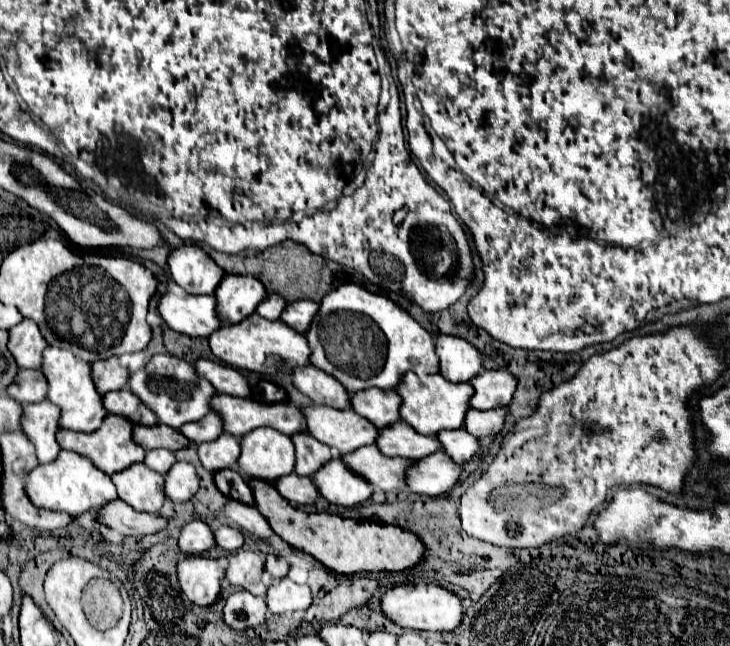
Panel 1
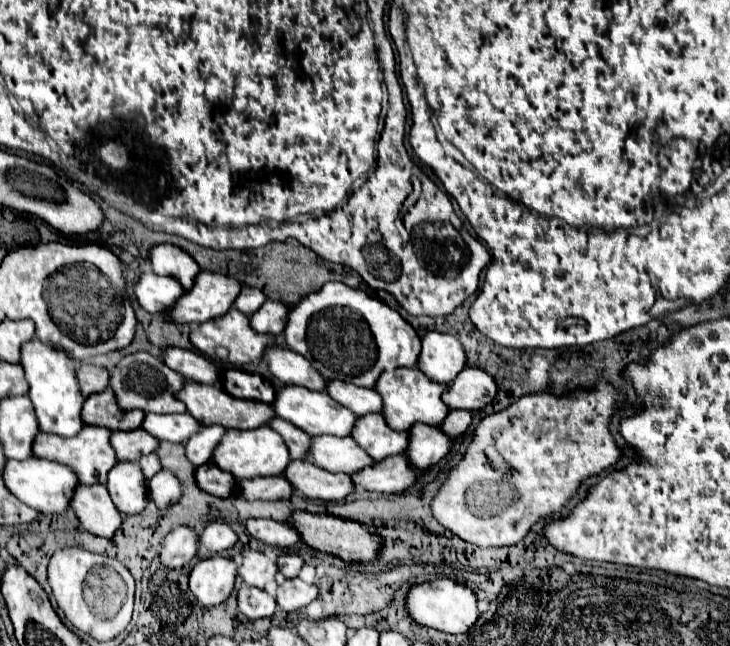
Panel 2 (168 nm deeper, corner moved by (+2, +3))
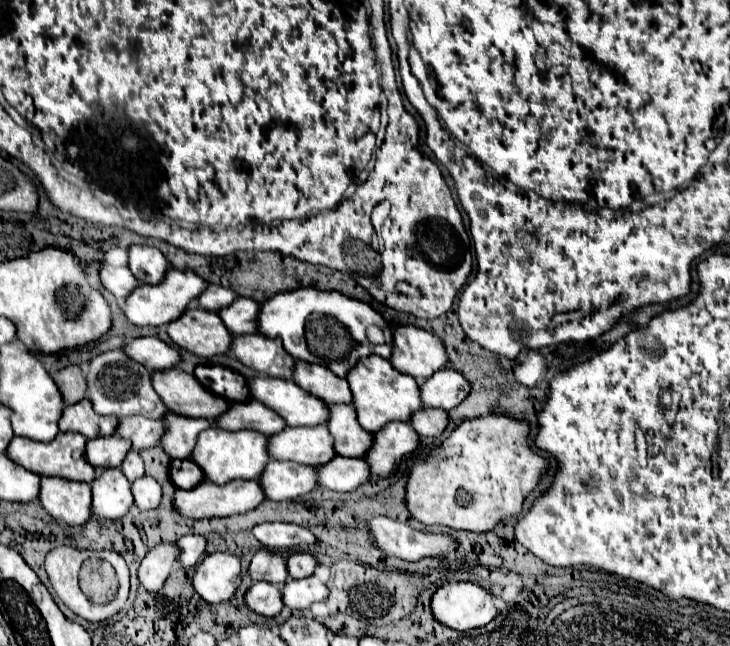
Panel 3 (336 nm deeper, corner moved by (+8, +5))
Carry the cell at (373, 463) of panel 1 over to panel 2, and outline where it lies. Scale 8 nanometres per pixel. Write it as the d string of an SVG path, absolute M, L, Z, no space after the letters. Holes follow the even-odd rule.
M352 436L312 438L312 450L308 460L314 460L314 464L322 466L324 470L344 472L344 474L356 474L366 466L374 466L374 458L370 458L366 450L362 450L362 446L354 442Z

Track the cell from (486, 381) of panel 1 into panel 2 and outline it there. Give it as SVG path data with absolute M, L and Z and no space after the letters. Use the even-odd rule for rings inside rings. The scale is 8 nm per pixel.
M464 368L452 382L452 388L442 394L442 400L450 408L462 410L482 410L496 398L498 384L494 376L480 368Z

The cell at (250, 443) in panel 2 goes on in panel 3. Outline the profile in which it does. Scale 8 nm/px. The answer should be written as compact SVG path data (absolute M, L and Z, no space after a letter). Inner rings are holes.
M210 426L208 430L198 434L196 446L190 454L190 460L200 466L204 472L204 478L214 484L226 484L228 480L258 480L260 472L264 470L264 464L270 460L268 450L266 450L268 438L256 430L238 430L238 432L228 432L220 430L216 426Z

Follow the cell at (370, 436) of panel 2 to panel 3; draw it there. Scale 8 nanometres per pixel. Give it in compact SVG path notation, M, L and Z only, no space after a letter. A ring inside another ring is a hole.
M336 404L336 406L328 406L328 412L330 418L326 426L334 438L336 454L362 458L364 452L368 450L368 444L372 442L372 434L360 428L354 408L346 404Z

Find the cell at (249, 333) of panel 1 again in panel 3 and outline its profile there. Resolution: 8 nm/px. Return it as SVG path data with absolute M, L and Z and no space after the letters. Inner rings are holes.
M192 306L178 320L170 322L166 332L176 346L200 358L224 354L228 350L228 340L232 340L232 334L224 328L216 312Z

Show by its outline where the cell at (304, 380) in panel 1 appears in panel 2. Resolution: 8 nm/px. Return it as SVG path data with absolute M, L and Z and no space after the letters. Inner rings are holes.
M286 346L268 348L264 360L268 362L270 372L284 384L296 384L316 392L326 390L328 380L322 378L322 374L318 374L318 370L314 370L314 366L306 362L306 358L286 350Z

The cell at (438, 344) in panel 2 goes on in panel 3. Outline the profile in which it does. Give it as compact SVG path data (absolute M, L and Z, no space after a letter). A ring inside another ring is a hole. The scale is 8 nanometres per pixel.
M398 326L394 330L394 348L388 358L392 368L412 378L428 378L444 368L448 356L442 340L416 326Z

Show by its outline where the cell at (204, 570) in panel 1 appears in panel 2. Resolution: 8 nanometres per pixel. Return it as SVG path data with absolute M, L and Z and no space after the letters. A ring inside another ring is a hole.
M224 556L200 560L190 572L190 590L206 606L222 604L234 588L236 564Z

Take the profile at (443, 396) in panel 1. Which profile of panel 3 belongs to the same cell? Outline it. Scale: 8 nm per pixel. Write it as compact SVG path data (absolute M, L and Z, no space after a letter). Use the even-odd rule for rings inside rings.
M366 356L356 362L354 368L348 370L346 376L350 390L352 390L352 404L356 408L358 424L366 432L378 432L384 424L392 420L408 422L408 416L416 410L422 408L420 404L420 394L418 394L418 384L414 382L412 376L396 372L388 360L380 356Z

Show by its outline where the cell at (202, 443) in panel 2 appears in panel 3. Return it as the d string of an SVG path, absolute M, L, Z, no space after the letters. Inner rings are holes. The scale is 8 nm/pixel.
M166 412L164 414L164 434L160 436L160 446L170 458L188 458L194 444L196 436L210 428L210 420L200 420L200 418L190 418L190 416L180 416L176 412Z

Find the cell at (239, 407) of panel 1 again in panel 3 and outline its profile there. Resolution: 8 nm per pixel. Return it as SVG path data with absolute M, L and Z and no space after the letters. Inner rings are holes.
M180 366L152 372L152 386L156 388L156 394L166 404L166 408L176 414L214 420L220 416L220 412L228 410L226 400L214 392L208 392L192 374L186 374Z

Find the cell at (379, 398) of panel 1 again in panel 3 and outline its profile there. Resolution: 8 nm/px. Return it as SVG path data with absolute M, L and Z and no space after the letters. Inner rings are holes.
M302 360L294 362L292 382L312 396L320 398L324 404L352 404L352 392L344 378L328 372L324 364L308 364Z

